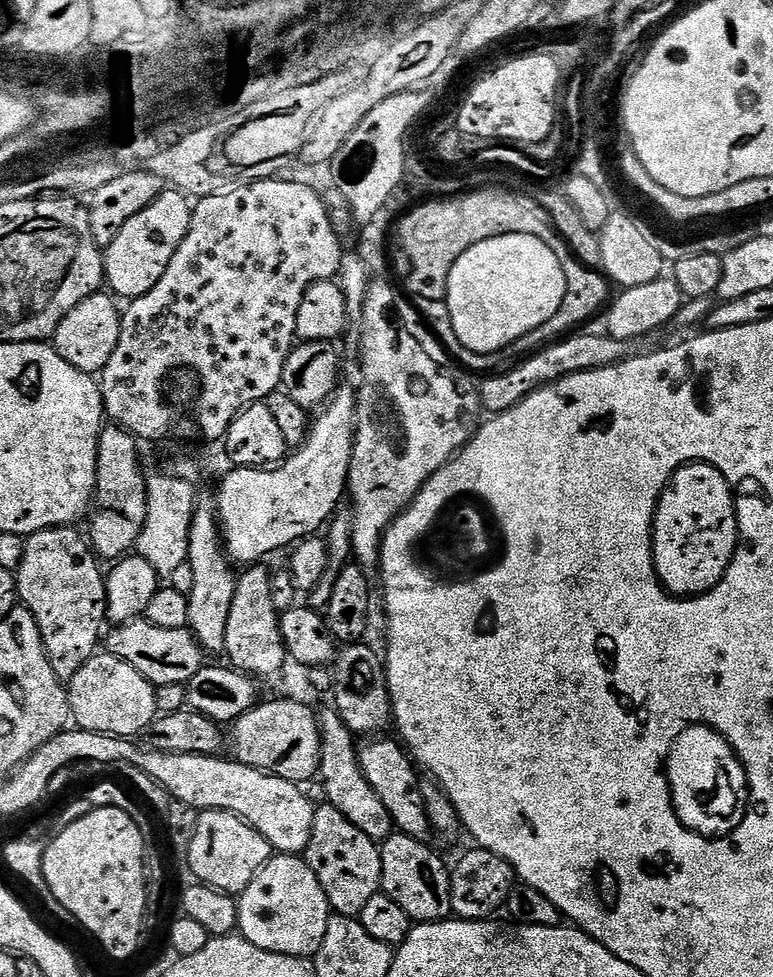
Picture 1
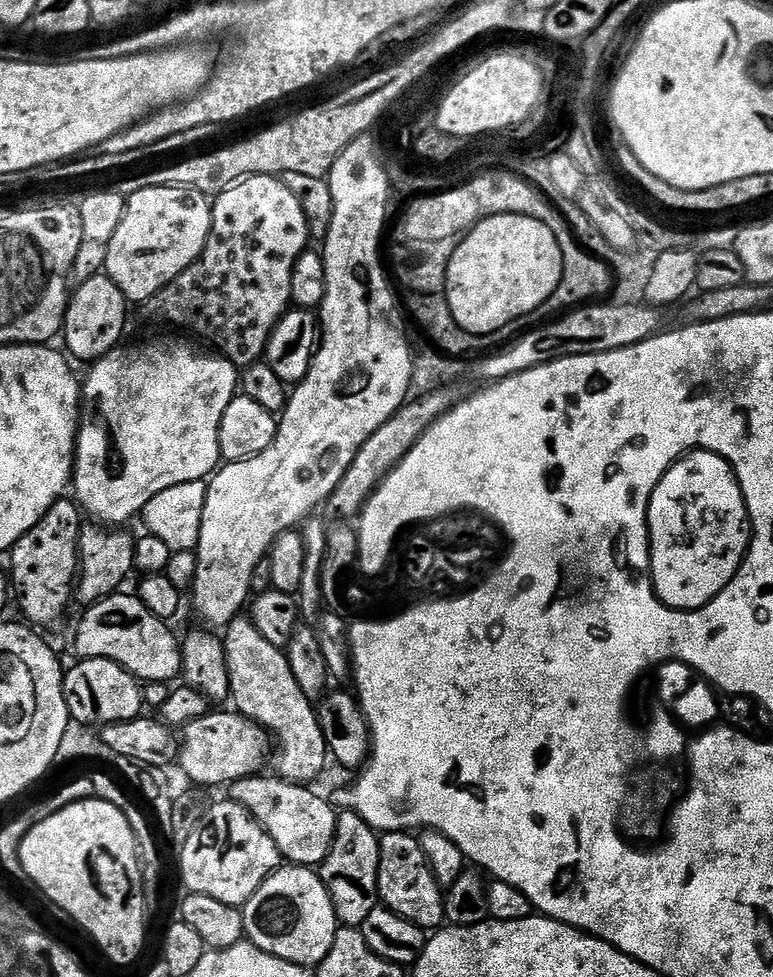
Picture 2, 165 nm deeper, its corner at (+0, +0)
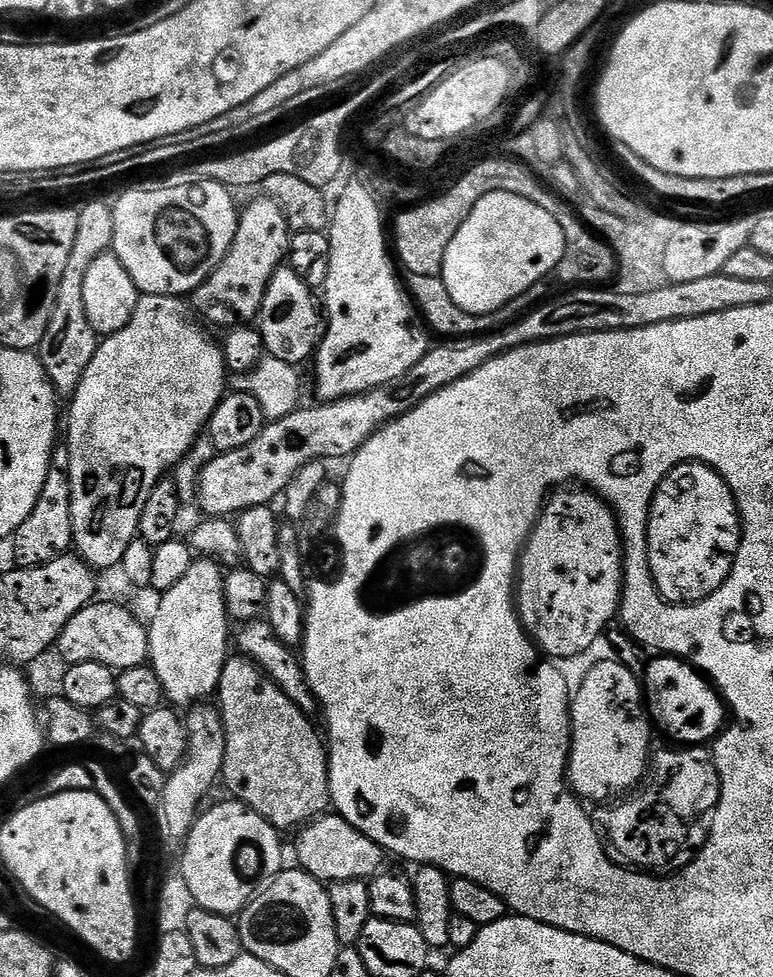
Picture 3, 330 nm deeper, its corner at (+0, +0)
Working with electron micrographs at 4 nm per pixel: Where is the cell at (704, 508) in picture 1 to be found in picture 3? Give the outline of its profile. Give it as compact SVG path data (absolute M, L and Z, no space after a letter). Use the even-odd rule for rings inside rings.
M689 462L678 465L658 486L656 497L652 500L652 512L648 515L648 557L650 558L650 570L656 583L656 589L660 591L662 599L668 601L669 604L677 606L695 606L701 604L706 597L714 595L726 582L726 578L732 569L732 563L736 561L736 551L740 549L741 531L740 514L736 511L736 499L728 483L713 468L708 467L707 464Z

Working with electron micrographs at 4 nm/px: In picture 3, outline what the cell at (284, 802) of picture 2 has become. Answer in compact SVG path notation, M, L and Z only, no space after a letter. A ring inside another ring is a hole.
M325 814L313 820L312 823L299 829L297 836L300 836L296 840L296 856L300 859L299 867L325 885L341 884L347 880L368 882L383 869L380 867L383 866L384 859L386 859L384 849L378 847L370 838L366 838L366 834L362 834L357 828L350 826L350 822L346 822L339 814Z

